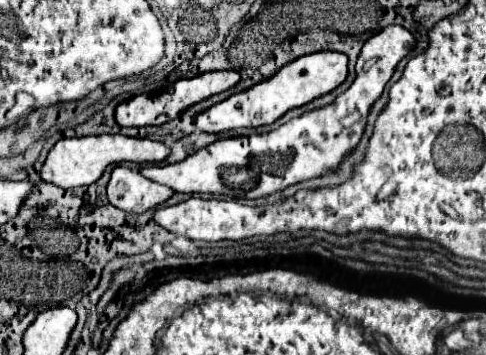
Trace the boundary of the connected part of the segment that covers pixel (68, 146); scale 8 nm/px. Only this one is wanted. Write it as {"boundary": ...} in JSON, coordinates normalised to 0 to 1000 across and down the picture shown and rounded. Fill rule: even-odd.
{"boundary":[[[187,380],[187,386],[150,386],[126,392],[101,425],[97,454],[84,476],[84,499],[126,532],[154,532],[171,521],[195,515],[216,470],[249,454],[278,454],[278,459],[327,459],[335,454],[352,420],[340,403],[286,392],[286,386],[257,386],[257,380]]]}

